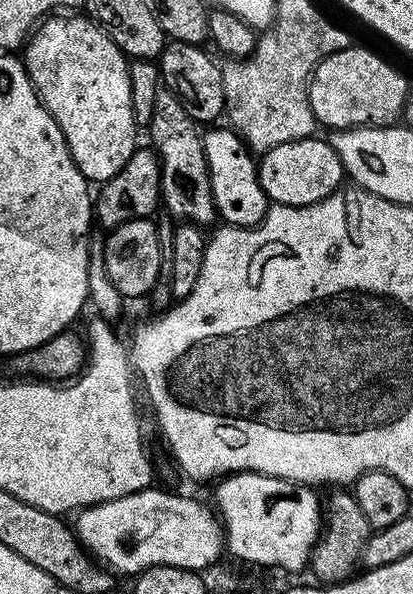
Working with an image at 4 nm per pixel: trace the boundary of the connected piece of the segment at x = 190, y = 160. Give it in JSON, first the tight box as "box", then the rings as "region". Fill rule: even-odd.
{"box":[150,87,218,227],"region":[[[161,87],[158,91],[150,132],[153,141],[151,144],[158,150],[160,160],[160,196],[163,208],[173,218],[183,219],[199,227],[207,227],[212,220],[216,221],[218,216],[214,195],[211,193],[201,126],[167,87]]]}

